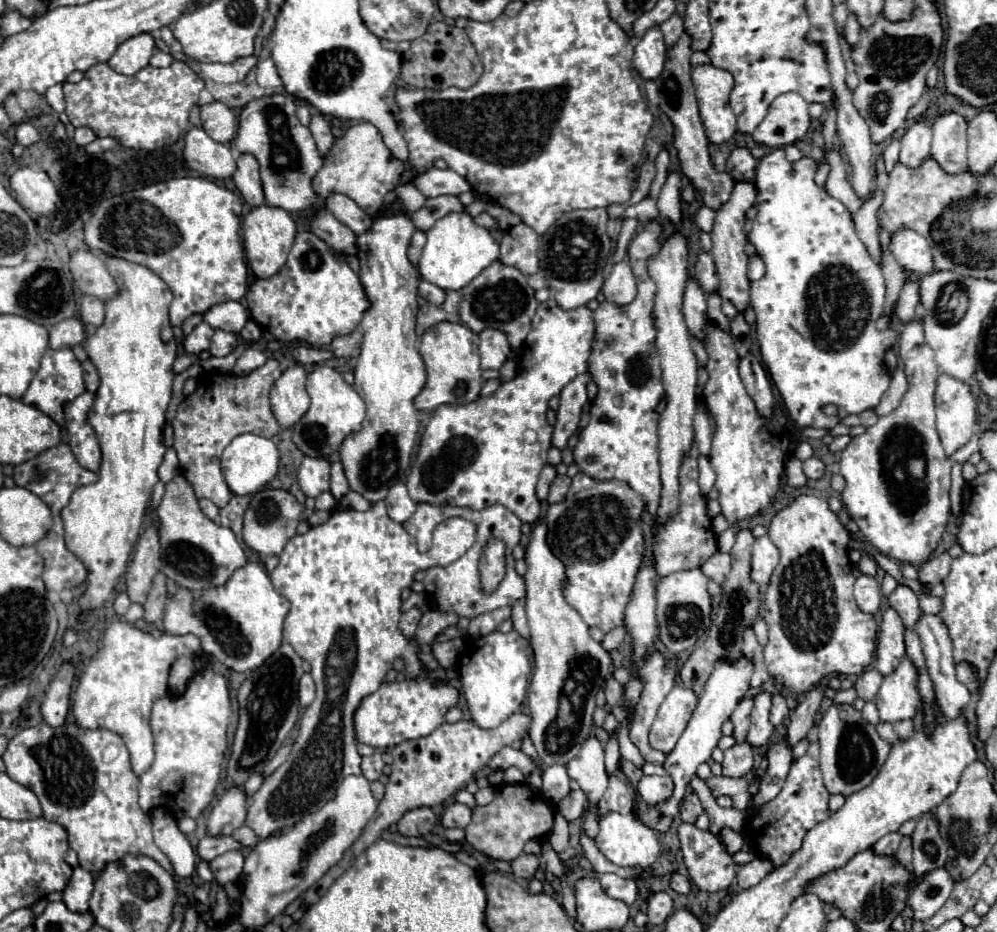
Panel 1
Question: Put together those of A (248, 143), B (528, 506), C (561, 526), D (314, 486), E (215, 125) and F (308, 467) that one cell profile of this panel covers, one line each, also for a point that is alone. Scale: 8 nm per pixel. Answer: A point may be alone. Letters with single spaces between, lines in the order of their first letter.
A
B
C
D F
E

